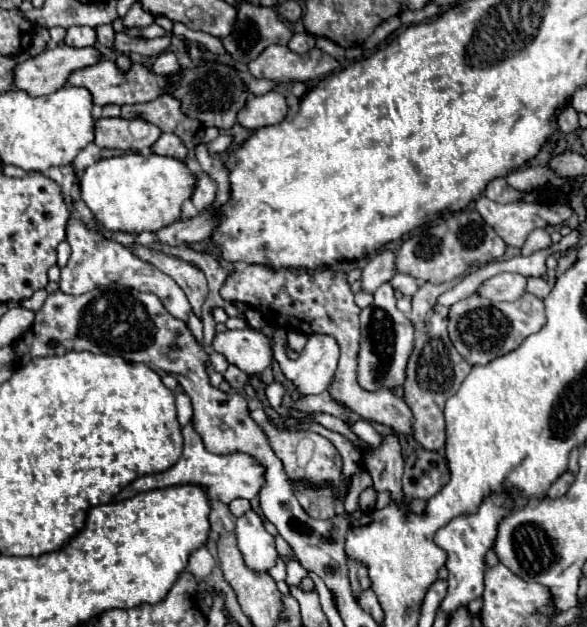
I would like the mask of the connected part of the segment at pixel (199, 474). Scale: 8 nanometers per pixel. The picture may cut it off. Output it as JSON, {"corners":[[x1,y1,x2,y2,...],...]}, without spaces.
{"corners":[[189,421,183,427,183,439,185,439,185,447,183,447,181,459,173,467,169,467,163,473,135,479,117,495,117,499,129,499,143,491,153,491,153,489,163,489,163,487,173,487,173,485,199,485,205,489,209,499,219,499,223,503,229,503,235,497,245,497,251,501,265,487,265,467,255,457,249,457,249,453,229,453,229,455,209,453,201,441,201,435,195,431,193,421]]}

